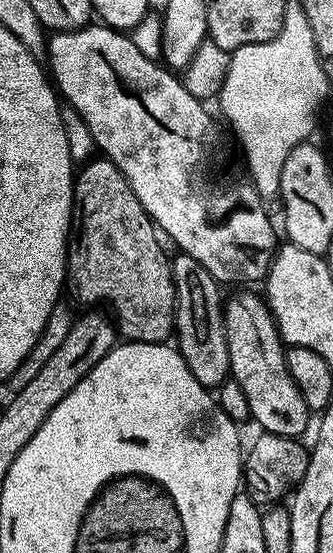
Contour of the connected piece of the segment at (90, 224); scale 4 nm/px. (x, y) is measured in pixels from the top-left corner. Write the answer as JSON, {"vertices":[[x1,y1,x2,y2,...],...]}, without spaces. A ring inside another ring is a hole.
{"vertices":[[92,158,82,164,80,171,83,172,75,175,75,201,67,249,66,282,69,291,79,295,81,302,91,303,87,305,99,305,95,303,108,299,115,310,113,319,118,334,124,340,133,343,162,343,170,340,175,329,175,279,171,275,172,260,169,255,167,259,159,244,160,236,155,224,145,213,141,201,137,201,137,193,133,193,121,169,117,169,111,159]]}

